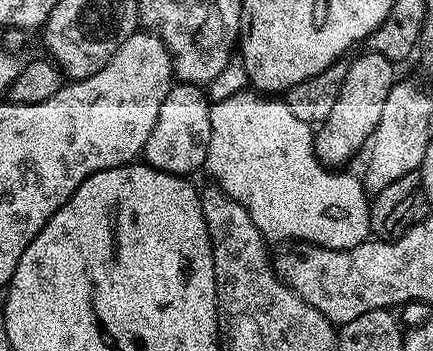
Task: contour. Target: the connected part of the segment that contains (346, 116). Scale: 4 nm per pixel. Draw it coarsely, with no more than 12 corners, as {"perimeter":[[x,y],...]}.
{"perimeter":[[389,58],[347,63],[334,108],[312,139],[325,168],[367,147],[390,88]]}

